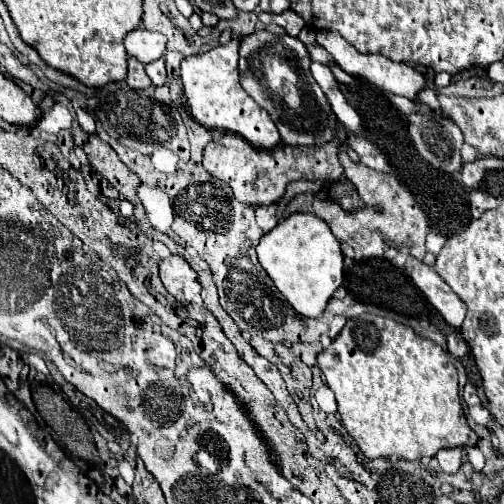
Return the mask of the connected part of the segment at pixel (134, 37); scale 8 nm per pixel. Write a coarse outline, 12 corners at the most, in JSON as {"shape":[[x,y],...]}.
{"shape":[[144,27],[124,37],[128,55],[146,65],[164,55],[166,37]]}

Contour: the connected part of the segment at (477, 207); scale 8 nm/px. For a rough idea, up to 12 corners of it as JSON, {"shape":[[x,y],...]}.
{"shape":[[484,191],[470,195],[472,217],[478,219],[484,211],[496,209],[498,201]]}

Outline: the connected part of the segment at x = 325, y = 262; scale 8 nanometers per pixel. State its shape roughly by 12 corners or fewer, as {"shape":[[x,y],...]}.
{"shape":[[294,213],[256,253],[304,317],[320,317],[344,279],[340,243]]}

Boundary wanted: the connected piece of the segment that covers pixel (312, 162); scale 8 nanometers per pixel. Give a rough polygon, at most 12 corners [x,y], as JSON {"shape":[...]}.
{"shape":[[226,133],[204,169],[240,203],[274,205],[288,183],[342,175],[336,141],[266,151]]}

